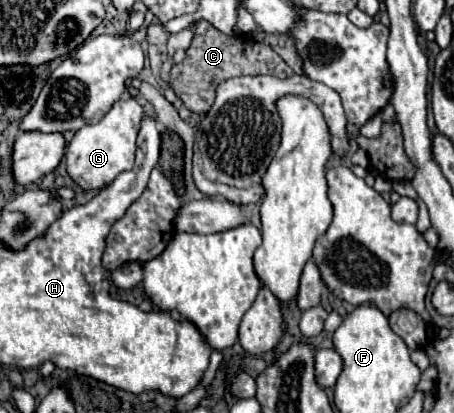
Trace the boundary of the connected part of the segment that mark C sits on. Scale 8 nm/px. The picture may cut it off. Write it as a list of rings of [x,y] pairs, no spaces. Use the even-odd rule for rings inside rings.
[[[201,20],[195,26],[195,36],[187,50],[185,60],[171,68],[169,84],[191,112],[207,114],[215,100],[215,90],[221,82],[235,78],[235,76],[261,76],[261,74],[289,78],[293,70],[279,58],[277,52],[273,52],[269,44],[253,40],[247,34],[227,36],[219,32],[213,24]]]

